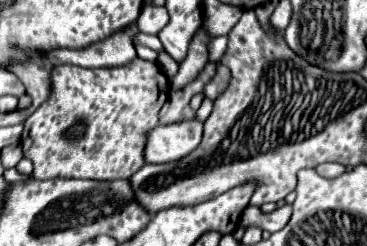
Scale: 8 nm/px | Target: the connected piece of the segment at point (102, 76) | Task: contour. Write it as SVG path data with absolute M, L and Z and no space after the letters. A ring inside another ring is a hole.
M140 58L128 66L120 68L78 68L78 66L60 66L52 74L52 94L24 124L26 134L22 136L24 156L34 162L36 180L52 178L82 178L82 180L122 180L132 176L144 166L144 146L148 134L160 126L160 96L168 96L168 80L157 63ZM84 122L82 138L66 138L66 132L72 126Z

